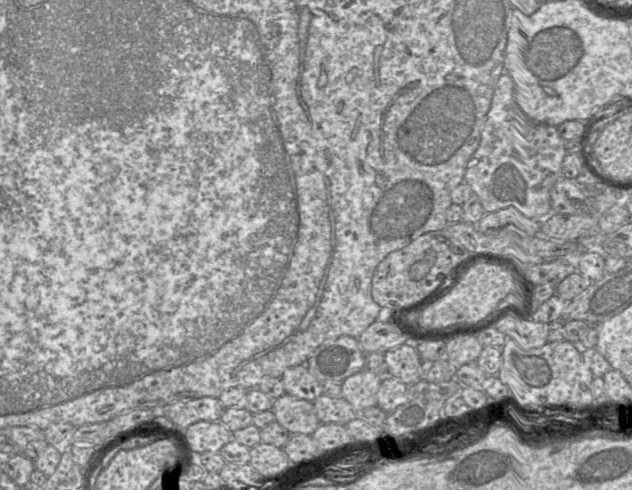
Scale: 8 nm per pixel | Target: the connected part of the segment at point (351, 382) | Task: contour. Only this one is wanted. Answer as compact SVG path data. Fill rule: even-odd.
M363 369L346 378L341 384L341 397L348 401L356 412L377 405L377 393L383 376Z

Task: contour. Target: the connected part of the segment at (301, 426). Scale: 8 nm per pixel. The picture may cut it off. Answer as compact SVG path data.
M287 393L275 399L271 410L276 421L291 434L312 435L320 425L313 402Z

